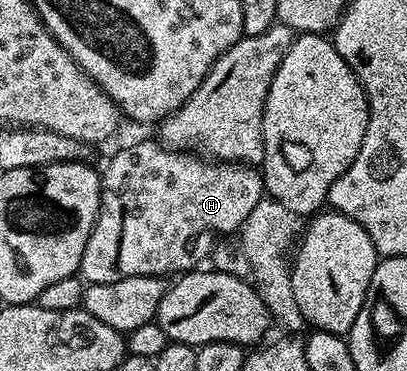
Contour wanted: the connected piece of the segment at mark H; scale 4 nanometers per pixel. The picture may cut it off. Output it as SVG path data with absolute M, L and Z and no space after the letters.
M158 140L134 142L116 151L100 173L100 212L84 248L80 271L81 277L90 284L115 282L128 276L171 276L189 272L211 257L216 239L206 233L211 230L214 234L233 235L264 197L261 173L253 165L207 160L194 152L172 150Z

